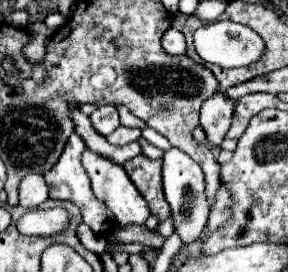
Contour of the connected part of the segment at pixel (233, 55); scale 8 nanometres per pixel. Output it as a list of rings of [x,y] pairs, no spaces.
[[[213,21],[193,35],[195,51],[205,63],[219,67],[247,67],[261,59],[265,41],[249,27],[233,21]]]

